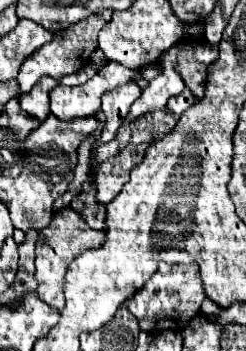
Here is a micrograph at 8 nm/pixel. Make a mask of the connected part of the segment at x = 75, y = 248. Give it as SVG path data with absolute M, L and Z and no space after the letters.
M66 207L62 211L58 211L50 223L50 227L46 227L46 231L40 231L40 239L38 239L38 249L36 249L36 281L38 281L38 297L46 303L50 303L50 307L62 311L64 309L64 277L68 271L68 265L86 249L92 247L100 247L106 239L104 231L96 231L90 229L88 223L82 219L82 215L78 211L74 211L72 207Z

